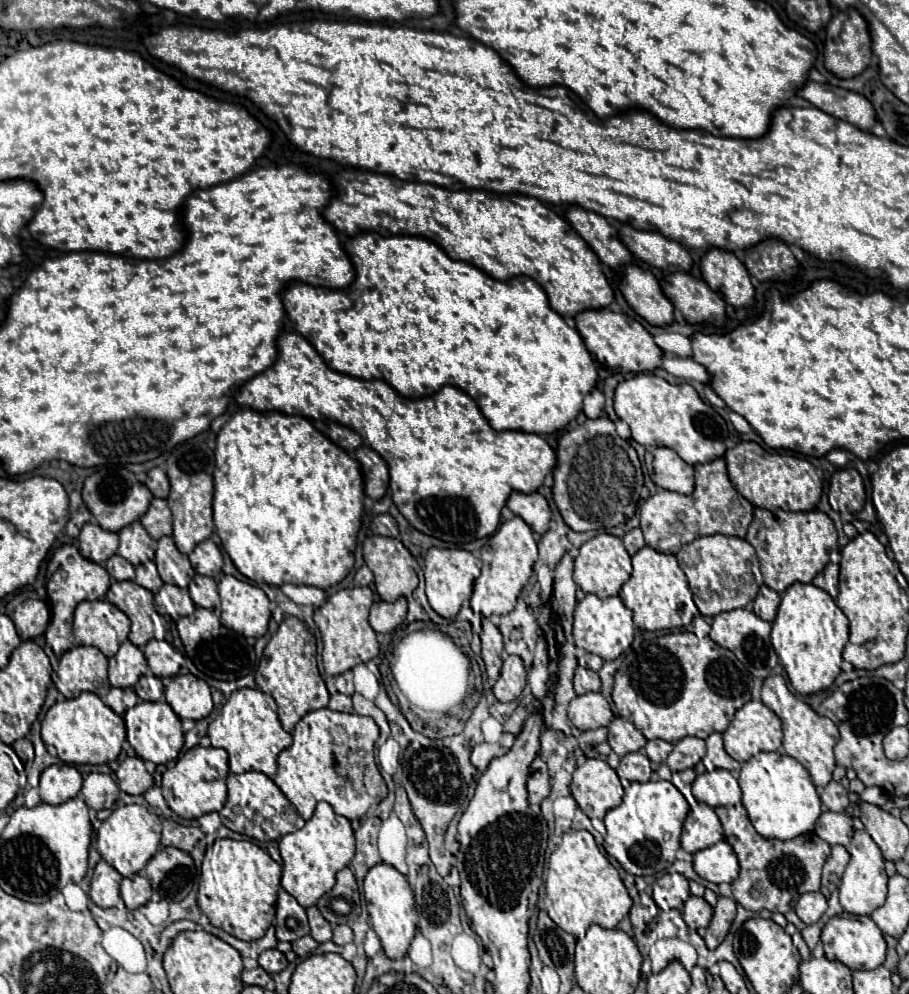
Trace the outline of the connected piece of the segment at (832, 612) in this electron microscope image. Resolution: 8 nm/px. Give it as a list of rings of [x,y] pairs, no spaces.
[[[794,583],[782,593],[778,613],[772,621],[772,647],[800,695],[828,689],[840,673],[842,649],[848,643],[848,617],[820,587]]]

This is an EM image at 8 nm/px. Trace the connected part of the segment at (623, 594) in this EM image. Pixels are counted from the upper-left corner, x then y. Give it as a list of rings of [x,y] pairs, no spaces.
[[[642,547],[631,557],[632,573],[630,579],[620,589],[620,599],[634,613],[634,625],[648,631],[686,627],[698,615],[692,601],[692,591],[688,587],[684,571],[678,567],[674,555],[664,555],[652,547]]]

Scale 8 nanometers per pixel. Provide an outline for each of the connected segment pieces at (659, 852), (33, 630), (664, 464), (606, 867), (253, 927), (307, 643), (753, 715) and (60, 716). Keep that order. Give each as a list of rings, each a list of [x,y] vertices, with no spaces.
[[[670,781],[630,783],[622,803],[610,809],[604,817],[604,849],[630,875],[644,877],[662,873],[676,859],[676,851],[680,849],[680,831],[686,813],[688,803]]]
[[[22,591],[6,605],[6,615],[14,621],[22,639],[34,639],[46,631],[50,621],[50,607],[36,591]]]
[[[648,447],[646,469],[650,479],[662,489],[684,495],[694,491],[694,469],[668,447]]]
[[[568,831],[550,855],[546,873],[546,907],[550,919],[566,933],[582,939],[590,925],[614,929],[630,911],[632,899],[610,861],[600,853],[588,831]]]
[[[216,839],[204,855],[200,885],[198,885],[198,907],[210,919],[214,927],[226,933],[254,941],[264,937],[272,925],[276,913],[276,895],[280,889],[282,867],[252,841],[240,839]]]
[[[286,617],[278,631],[272,635],[268,645],[264,647],[264,655],[260,659],[256,671],[256,685],[264,693],[270,693],[278,705],[278,717],[282,727],[292,733],[294,725],[314,709],[327,707],[330,694],[324,679],[318,673],[316,660],[316,639],[306,629],[304,621],[296,617]]]
[[[748,701],[738,709],[722,737],[726,753],[744,763],[760,751],[778,751],[782,747],[782,725],[762,701]]]
[[[80,693],[76,699],[66,699],[54,703],[42,721],[42,741],[56,747],[58,757],[64,763],[108,763],[114,761],[126,739],[126,725],[120,715],[116,715],[104,701],[94,693]]]

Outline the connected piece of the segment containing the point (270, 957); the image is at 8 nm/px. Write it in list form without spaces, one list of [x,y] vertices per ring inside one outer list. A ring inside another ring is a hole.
[[[268,949],[268,951],[260,953],[258,963],[260,963],[260,967],[262,967],[264,971],[268,971],[270,975],[272,975],[272,973],[280,973],[280,971],[286,969],[286,965],[288,965],[284,953],[280,953],[278,949]]]

